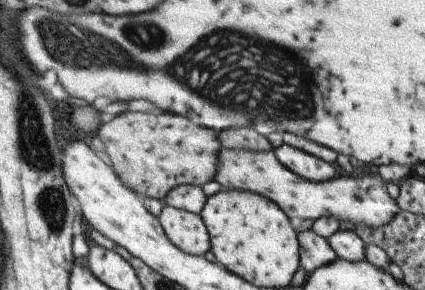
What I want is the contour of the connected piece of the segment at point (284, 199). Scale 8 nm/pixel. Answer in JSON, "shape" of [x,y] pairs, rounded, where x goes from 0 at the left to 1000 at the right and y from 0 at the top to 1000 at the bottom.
{"shape":[[[518,507],[511,524],[513,559],[501,621],[522,652],[588,659],[645,697],[685,766],[739,759],[755,745],[784,745],[819,759],[828,772],[854,772],[866,786],[889,786],[911,769],[939,724],[932,693],[913,672],[904,628],[889,600],[866,593],[842,610],[800,607],[758,628],[715,621],[675,579],[668,579],[642,521],[586,521],[579,514],[539,514]]]}

